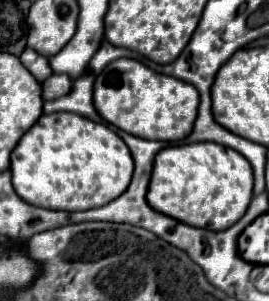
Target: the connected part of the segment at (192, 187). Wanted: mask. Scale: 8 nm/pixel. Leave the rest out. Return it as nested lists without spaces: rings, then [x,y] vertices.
[[[195,142],[169,146],[157,154],[147,202],[153,210],[173,216],[189,226],[225,230],[245,214],[251,196],[253,170],[237,150],[215,142]]]

